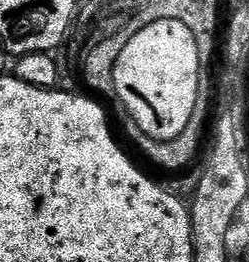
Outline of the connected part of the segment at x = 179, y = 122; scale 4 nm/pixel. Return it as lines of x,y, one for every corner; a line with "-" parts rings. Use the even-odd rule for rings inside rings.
159,19
139,31
115,63
113,93
121,100
128,116
155,141
175,139
187,127
201,92
203,66
199,59
197,37
175,19

